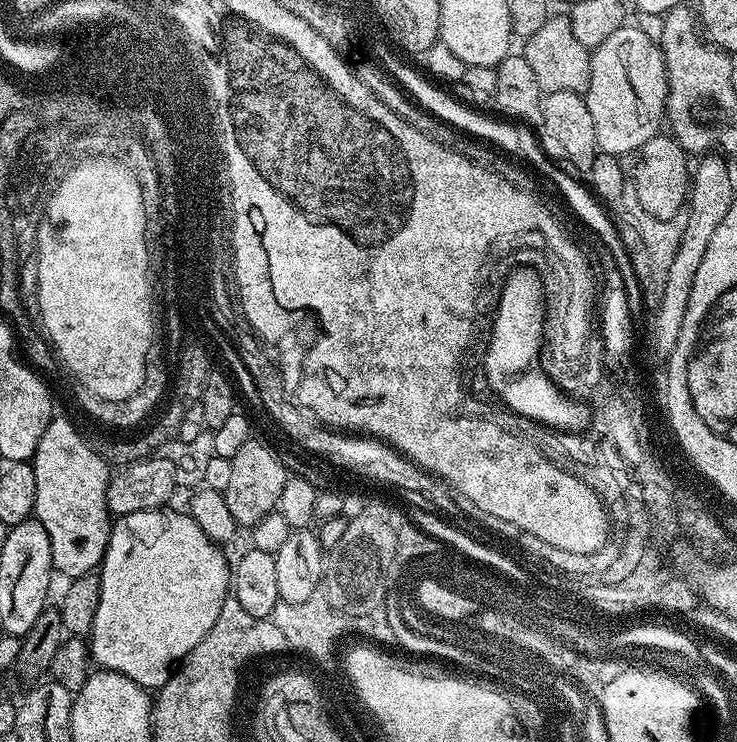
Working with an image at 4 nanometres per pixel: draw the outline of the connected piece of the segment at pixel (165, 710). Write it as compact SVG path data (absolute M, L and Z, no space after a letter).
M236 599L225 600L222 610L218 610L218 622L190 650L183 660L175 665L168 681L155 693L152 718L158 718L158 724L218 724L220 710L226 710L231 704L235 671L245 656L259 653L262 657L275 657L275 652L288 648L289 633L275 624L275 619L254 617Z

